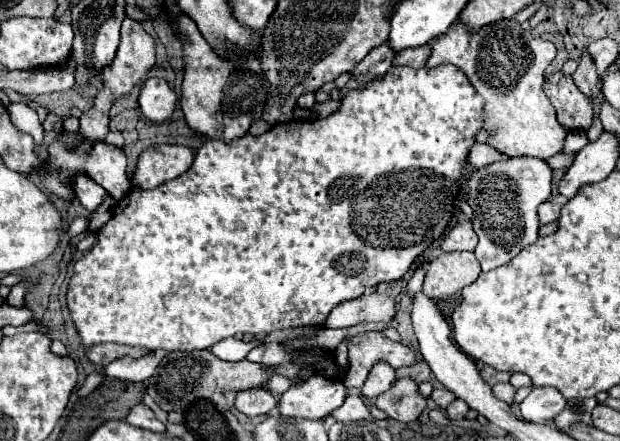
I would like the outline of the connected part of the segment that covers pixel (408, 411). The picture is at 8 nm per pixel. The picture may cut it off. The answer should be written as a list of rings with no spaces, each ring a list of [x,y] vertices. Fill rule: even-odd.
[[[399,377],[389,391],[375,399],[375,407],[383,409],[395,421],[413,423],[425,411],[427,399],[419,393],[419,387],[411,377]]]

